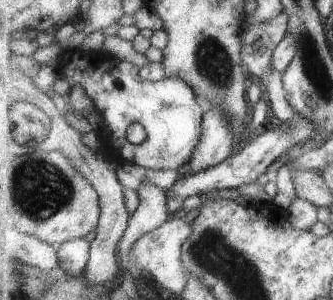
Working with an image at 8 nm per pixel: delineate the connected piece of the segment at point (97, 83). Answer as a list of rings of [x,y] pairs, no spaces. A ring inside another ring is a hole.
[[[70,49],[70,59],[67,50],[64,59],[68,63],[64,65],[62,77],[70,86],[83,86],[86,95],[102,113],[104,127],[98,132],[102,147],[118,151],[125,162],[150,170],[178,169],[190,163],[202,141],[205,117],[194,87],[178,77],[168,77],[160,82],[141,79],[136,65],[102,52],[82,53],[80,49]],[[136,123],[144,125],[148,133],[148,139],[142,145],[128,141],[128,127]]]

